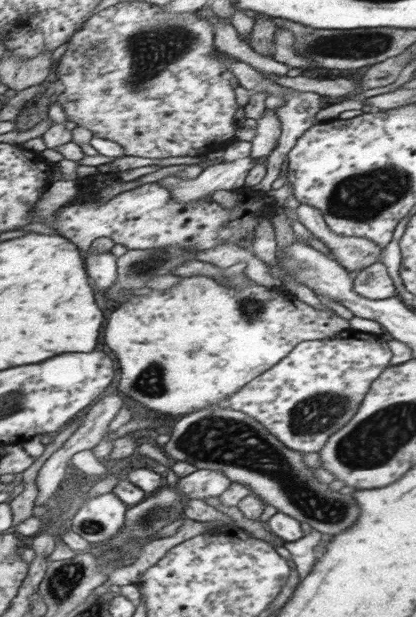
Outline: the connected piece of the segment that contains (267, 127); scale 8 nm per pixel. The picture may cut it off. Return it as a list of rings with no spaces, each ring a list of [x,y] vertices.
[[[264,109],[253,130],[255,131],[255,136],[250,141],[250,156],[256,161],[260,161],[270,154],[280,136],[280,121],[277,120],[275,109]]]

